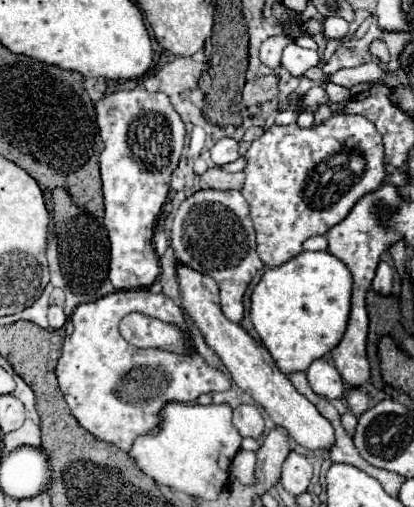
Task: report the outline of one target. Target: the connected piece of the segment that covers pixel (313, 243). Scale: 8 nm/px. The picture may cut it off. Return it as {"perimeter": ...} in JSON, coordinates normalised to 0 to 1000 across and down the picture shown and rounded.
{"perimeter":[[[773,464],[773,467],[749,467],[749,471],[734,475],[729,491],[734,491],[734,495],[787,495],[787,491],[792,491],[792,475],[787,475],[783,464]]]}

